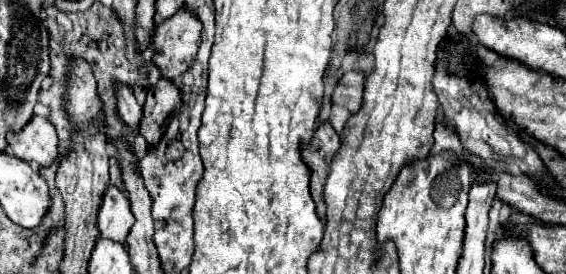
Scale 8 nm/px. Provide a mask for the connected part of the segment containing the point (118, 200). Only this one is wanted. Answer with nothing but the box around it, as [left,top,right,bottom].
[97,186,133,242]

